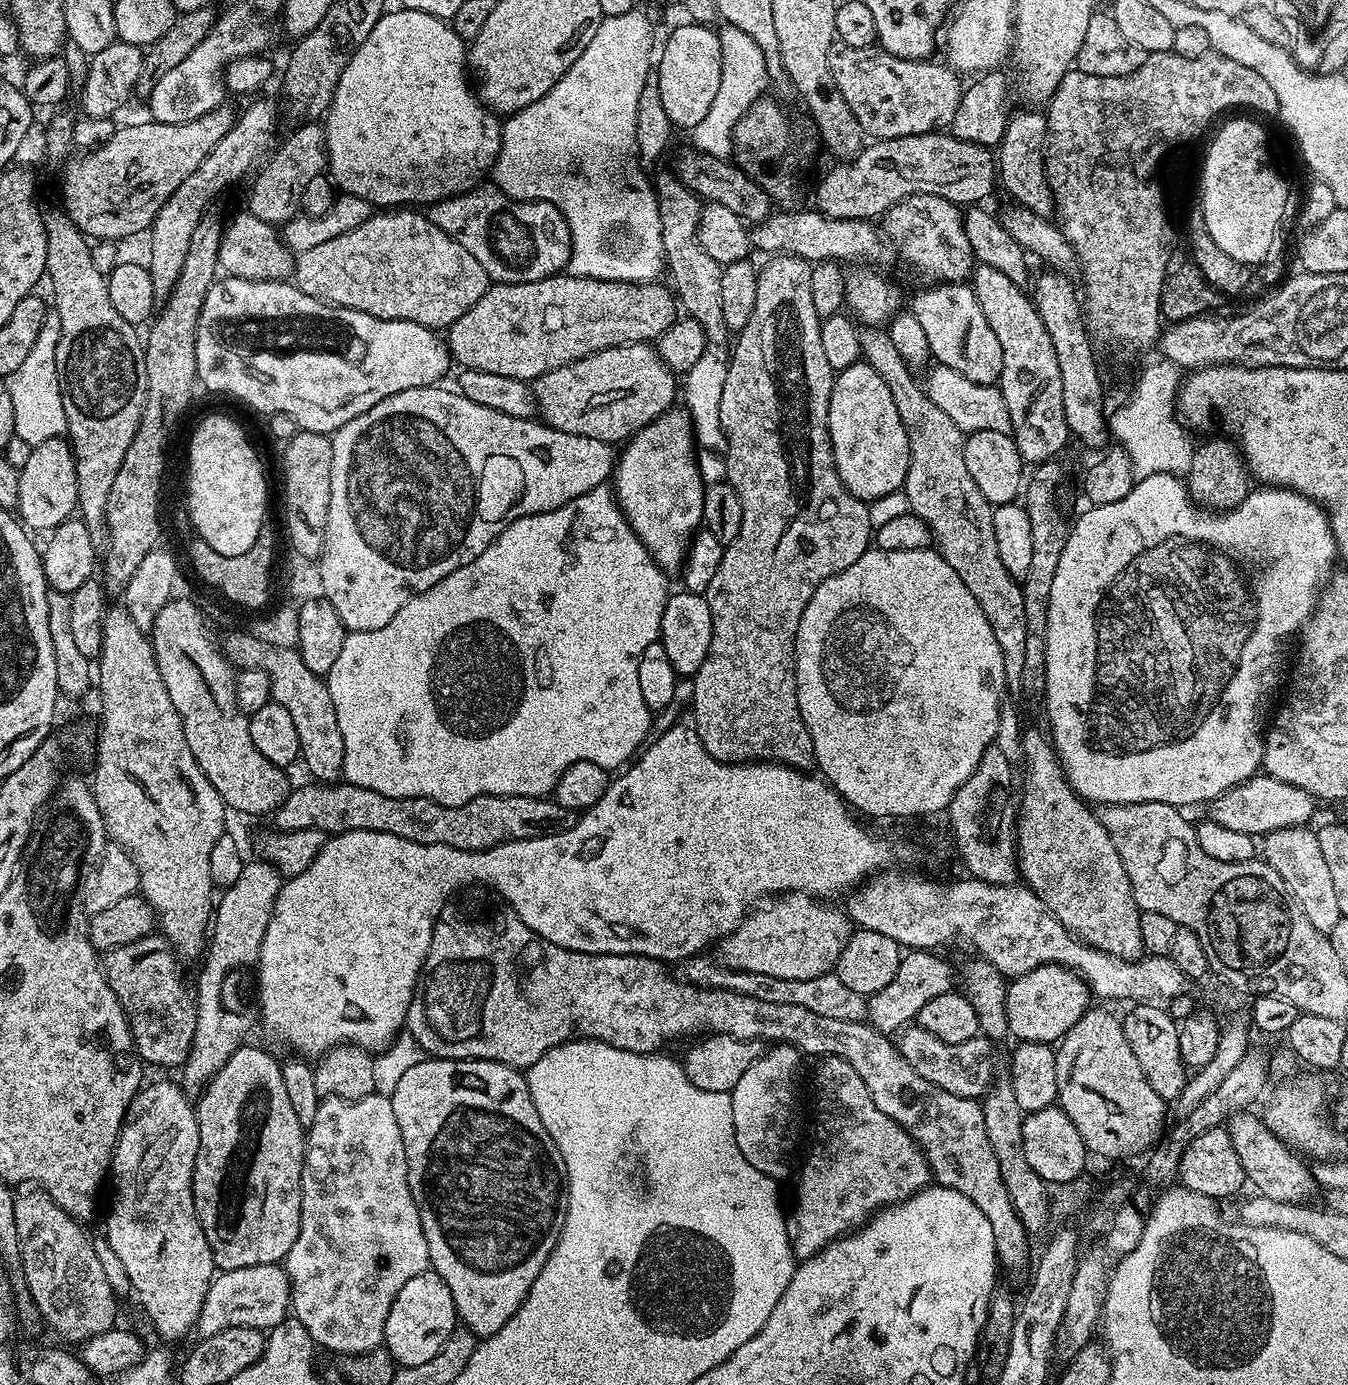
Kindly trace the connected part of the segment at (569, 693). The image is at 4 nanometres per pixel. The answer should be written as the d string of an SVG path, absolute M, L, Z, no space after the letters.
M601 486L582 494L582 498L574 498L549 512L539 512L538 514L518 518L509 528L509 533L498 534L498 538L494 538L494 542L490 542L490 546L486 550L482 550L482 554L478 554L478 558L474 558L472 564L454 570L450 573L446 582L430 586L430 590L420 592L414 598L410 598L410 602L406 602L406 606L402 606L402 610L398 610L398 614L394 614L394 618L390 618L390 622L386 622L386 626L382 626L382 630L348 632L345 635L342 650L339 652L334 666L330 666L326 683L330 698L334 702L334 714L338 718L338 730L342 730L342 746L344 747L344 771L342 776L347 783L362 786L366 790L374 790L378 794L386 794L390 798L416 798L421 796L427 800L438 802L447 808L457 808L479 796L547 797L555 789L558 778L562 778L562 774L570 766L574 766L574 762L585 760L586 762L594 762L598 766L609 770L620 770L641 751L642 745L649 739L648 731L652 728L653 713L647 708L646 702L640 699L638 662L642 650L646 650L648 643L655 641L658 636L658 625L662 622L664 601L666 599L666 591L664 592L664 588L660 583L666 580L666 573L658 565L650 564L652 556L647 552L644 543L634 534L632 527L628 525L628 520L622 514L620 505L616 503L613 489L608 486Z

